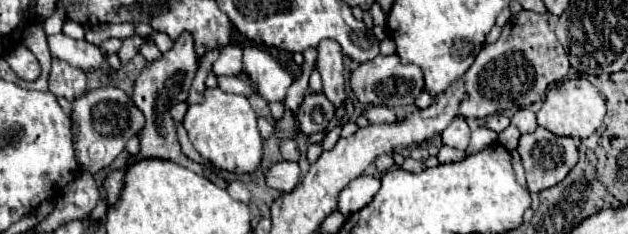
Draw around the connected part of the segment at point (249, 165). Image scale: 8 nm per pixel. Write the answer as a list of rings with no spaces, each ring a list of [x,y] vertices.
[[[219,87],[205,91],[205,101],[189,105],[183,125],[189,133],[193,147],[211,161],[217,169],[227,173],[253,173],[261,167],[263,139],[257,129],[257,115],[243,95],[223,93]]]

